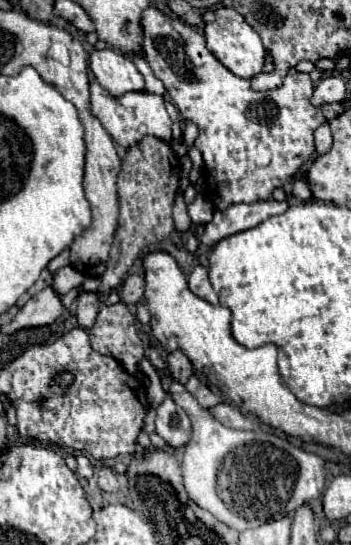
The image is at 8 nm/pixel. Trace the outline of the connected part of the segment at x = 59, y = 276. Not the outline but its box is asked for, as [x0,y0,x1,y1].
[53,265,83,295]

